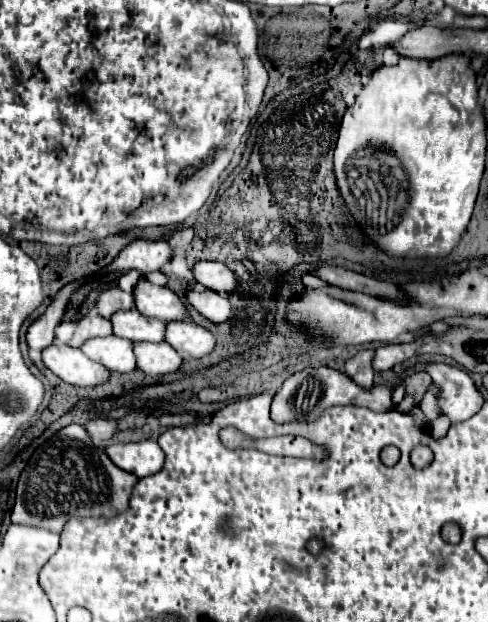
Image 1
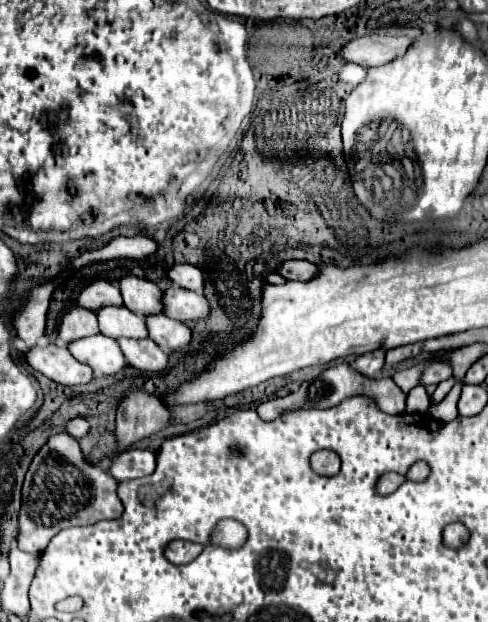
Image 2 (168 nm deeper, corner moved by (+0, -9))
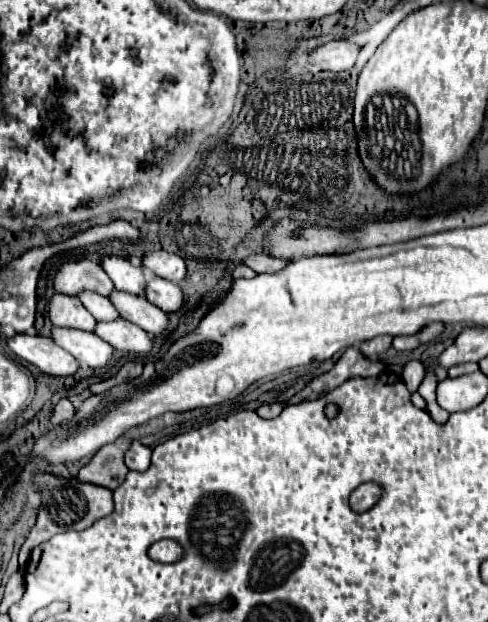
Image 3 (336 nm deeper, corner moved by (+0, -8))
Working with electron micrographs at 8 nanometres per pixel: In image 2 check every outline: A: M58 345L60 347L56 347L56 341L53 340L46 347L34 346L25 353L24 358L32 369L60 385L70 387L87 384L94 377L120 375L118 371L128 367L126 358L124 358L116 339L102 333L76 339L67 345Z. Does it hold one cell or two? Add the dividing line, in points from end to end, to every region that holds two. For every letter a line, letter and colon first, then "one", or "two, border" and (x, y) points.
A: two, border (66, 345), (67, 350), (82, 363), (86, 364), (95, 376)

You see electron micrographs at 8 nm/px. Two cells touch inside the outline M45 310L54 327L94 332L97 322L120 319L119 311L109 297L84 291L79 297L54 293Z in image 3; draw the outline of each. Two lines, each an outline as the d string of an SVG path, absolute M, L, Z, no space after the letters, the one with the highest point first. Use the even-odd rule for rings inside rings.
M84 291L79 294L79 300L97 322L112 322L121 317L109 297L102 296L97 292Z
M54 293L45 310L54 327L94 332L97 321L79 297Z

